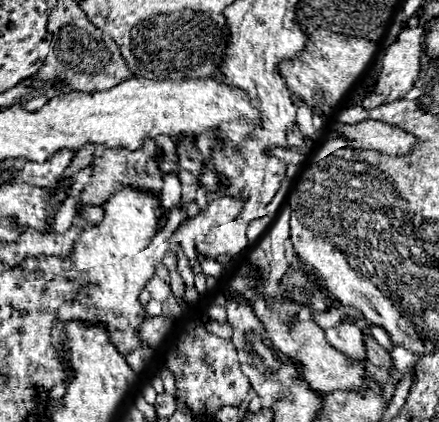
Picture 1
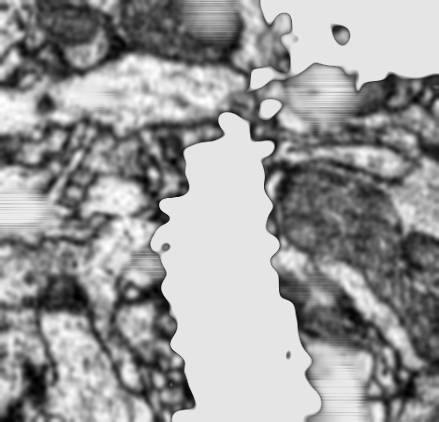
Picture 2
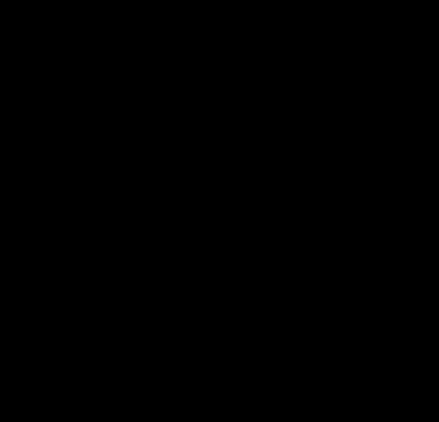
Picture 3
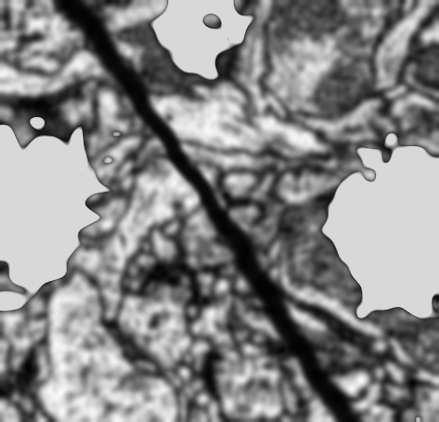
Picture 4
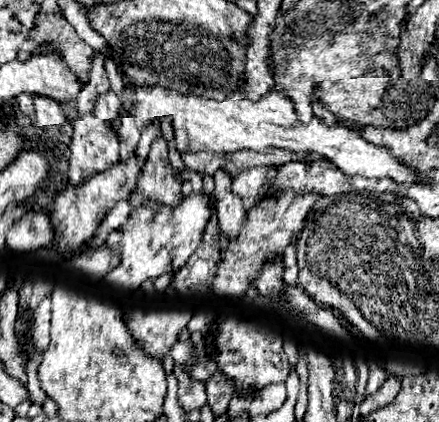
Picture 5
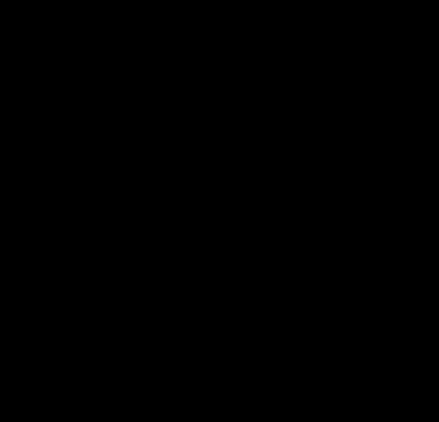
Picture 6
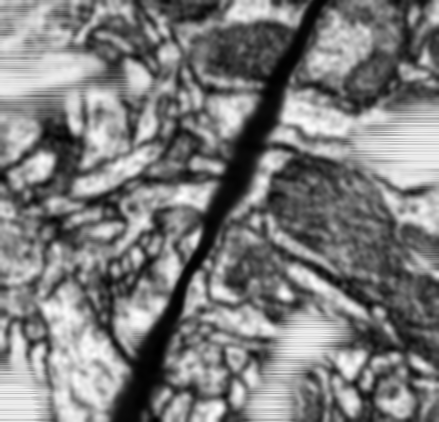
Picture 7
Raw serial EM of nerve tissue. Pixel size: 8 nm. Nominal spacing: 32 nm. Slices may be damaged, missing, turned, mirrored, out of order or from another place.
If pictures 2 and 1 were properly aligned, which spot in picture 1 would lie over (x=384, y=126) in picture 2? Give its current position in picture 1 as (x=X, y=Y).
(x=362, y=119)

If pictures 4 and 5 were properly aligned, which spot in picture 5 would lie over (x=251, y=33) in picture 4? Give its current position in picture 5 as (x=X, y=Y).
(x=254, y=47)

